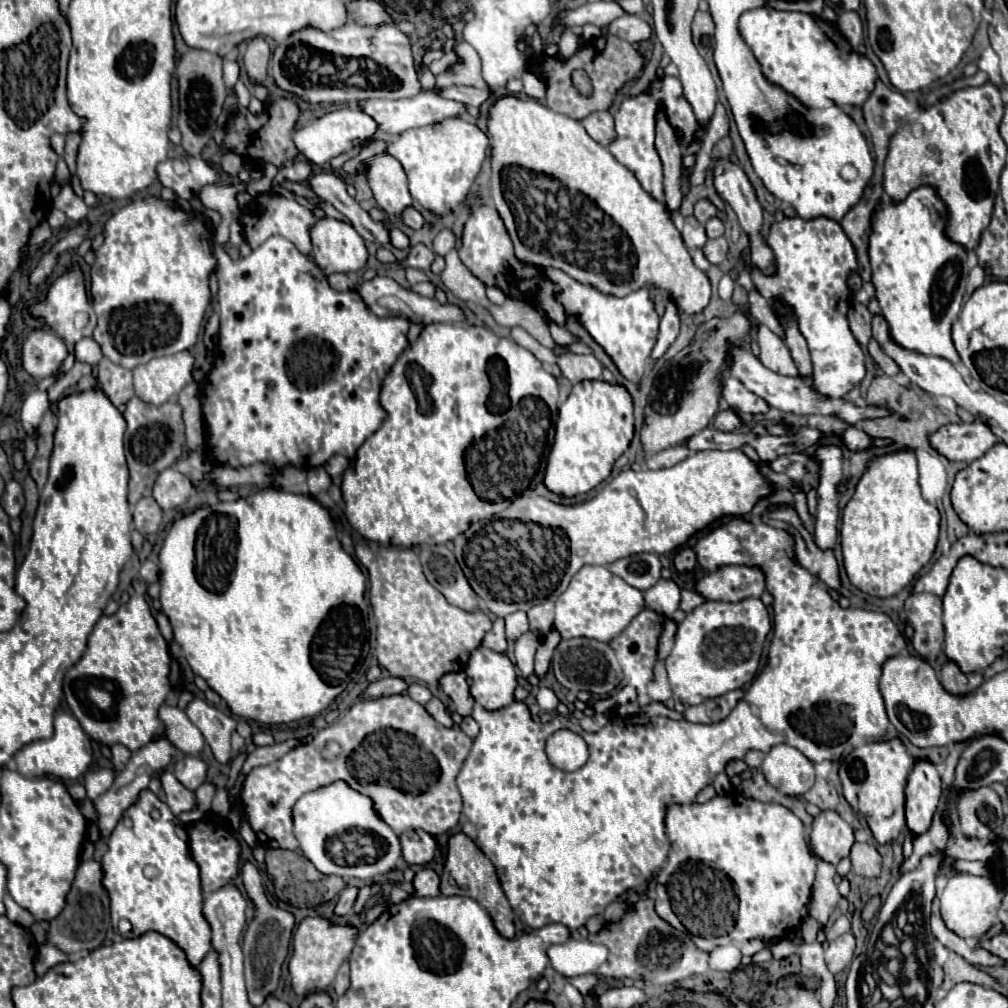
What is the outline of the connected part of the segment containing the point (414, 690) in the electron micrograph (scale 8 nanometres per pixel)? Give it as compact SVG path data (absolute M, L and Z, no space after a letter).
M411 682L411 684L407 686L407 694L409 694L415 702L419 702L421 706L425 706L425 704L433 698L431 692L429 692L429 688L423 686L423 684L417 684L417 682Z

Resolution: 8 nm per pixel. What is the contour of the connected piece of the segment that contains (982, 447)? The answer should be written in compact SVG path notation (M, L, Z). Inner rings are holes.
M975 420L971 424L941 426L929 436L929 444L947 460L973 462L997 444L997 436L989 430L989 426L985 426L985 422Z

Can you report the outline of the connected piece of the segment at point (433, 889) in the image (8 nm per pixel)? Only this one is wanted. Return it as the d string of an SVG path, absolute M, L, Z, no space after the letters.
M423 868L415 874L415 880L413 880L413 886L415 886L415 894L417 896L439 896L439 876L431 870L431 868Z

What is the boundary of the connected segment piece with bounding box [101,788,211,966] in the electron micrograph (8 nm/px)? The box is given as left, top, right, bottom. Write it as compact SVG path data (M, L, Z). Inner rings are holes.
M141 790L135 804L131 804L123 818L117 822L115 830L109 836L107 852L101 860L103 868L103 886L111 898L111 922L113 928L117 926L119 918L127 918L131 922L129 938L137 938L149 930L155 930L167 938L171 938L183 952L187 954L187 960L197 966L205 954L211 950L211 934L209 934L209 922L205 922L205 916L201 914L203 906L203 894L201 894L201 880L199 880L199 868L195 860L191 858L189 846L185 840L181 840L175 834L175 814L165 806L161 798L157 798L151 790Z

